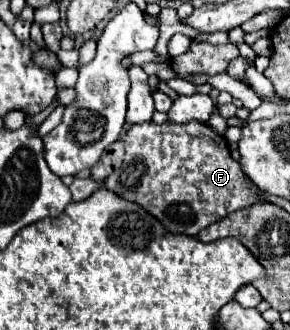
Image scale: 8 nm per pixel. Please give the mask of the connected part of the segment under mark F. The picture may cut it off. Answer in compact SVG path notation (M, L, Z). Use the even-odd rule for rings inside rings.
M203 122L133 124L125 134L123 164L117 172L113 172L105 180L105 188L129 202L141 204L141 208L147 210L149 214L153 214L153 218L157 218L167 228L169 234L185 234L185 236L197 236L203 228L211 226L213 222L219 222L233 210L259 202L259 198L255 194L257 186L243 178L241 164L231 158L227 140L223 136L219 136L217 132L213 132Z

